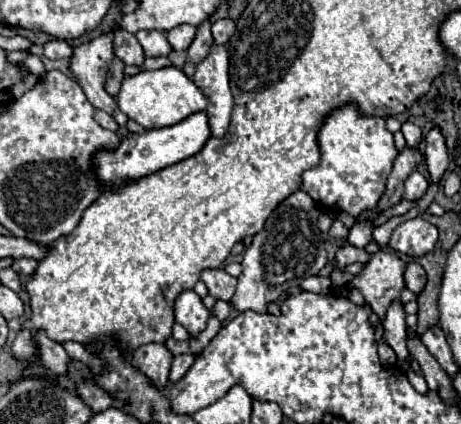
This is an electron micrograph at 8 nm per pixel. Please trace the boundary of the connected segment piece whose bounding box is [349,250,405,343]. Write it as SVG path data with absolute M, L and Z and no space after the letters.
M379 250L371 256L365 270L359 276L355 276L353 282L349 282L349 286L359 288L365 302L375 310L375 314L381 320L375 332L377 343L384 333L383 318L389 304L397 300L399 292L405 288L403 272L405 272L405 262L397 254L387 254Z

